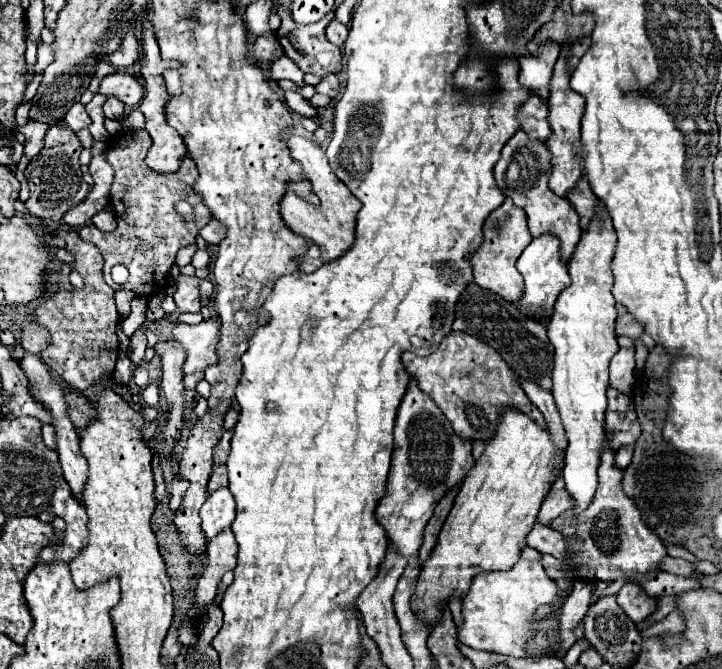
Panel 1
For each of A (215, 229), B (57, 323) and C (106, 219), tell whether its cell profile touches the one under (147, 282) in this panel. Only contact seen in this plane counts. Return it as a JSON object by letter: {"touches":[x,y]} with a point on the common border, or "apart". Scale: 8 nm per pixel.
{"A":{"touches":[205,225]},"B":{"touches":[101,255]},"C":{"touches":[106,231]}}

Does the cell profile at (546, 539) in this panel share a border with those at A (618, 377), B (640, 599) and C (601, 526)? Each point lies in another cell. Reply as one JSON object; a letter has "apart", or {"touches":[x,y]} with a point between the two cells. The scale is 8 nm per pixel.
{"A":"apart","B":"apart","C":{"touches":[561,535]}}

